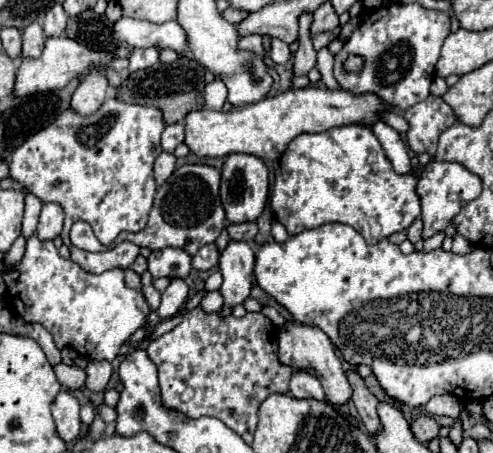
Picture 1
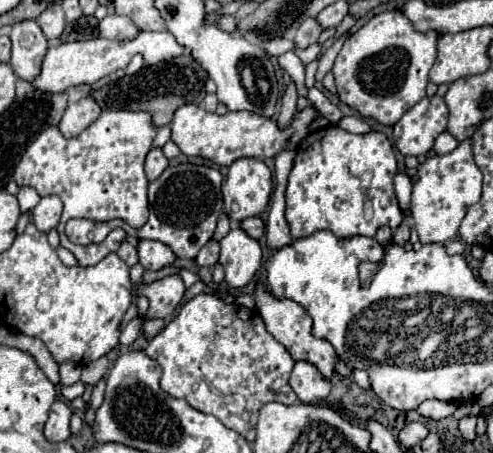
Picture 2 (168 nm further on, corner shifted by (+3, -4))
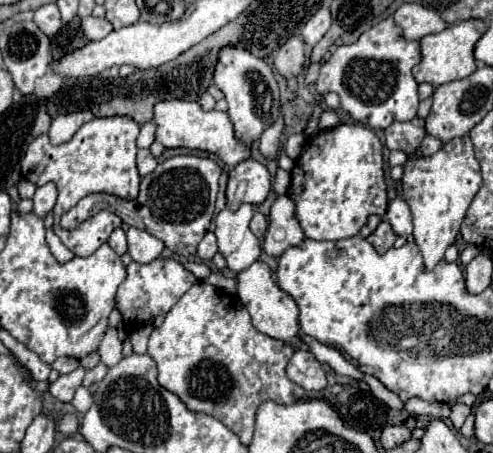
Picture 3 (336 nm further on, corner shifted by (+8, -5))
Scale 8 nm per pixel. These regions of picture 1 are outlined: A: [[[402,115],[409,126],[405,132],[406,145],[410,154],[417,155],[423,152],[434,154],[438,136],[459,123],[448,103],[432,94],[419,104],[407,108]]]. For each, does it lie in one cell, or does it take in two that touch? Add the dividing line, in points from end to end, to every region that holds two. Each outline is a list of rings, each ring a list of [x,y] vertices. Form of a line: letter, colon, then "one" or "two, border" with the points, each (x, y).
A: one

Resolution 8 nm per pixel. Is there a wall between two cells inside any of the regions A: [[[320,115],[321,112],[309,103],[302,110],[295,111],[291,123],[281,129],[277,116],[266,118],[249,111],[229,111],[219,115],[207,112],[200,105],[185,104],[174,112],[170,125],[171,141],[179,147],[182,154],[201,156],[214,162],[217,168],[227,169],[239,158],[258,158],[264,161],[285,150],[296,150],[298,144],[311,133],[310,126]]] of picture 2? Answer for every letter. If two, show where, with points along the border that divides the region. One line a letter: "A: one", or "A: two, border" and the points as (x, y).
A: one

